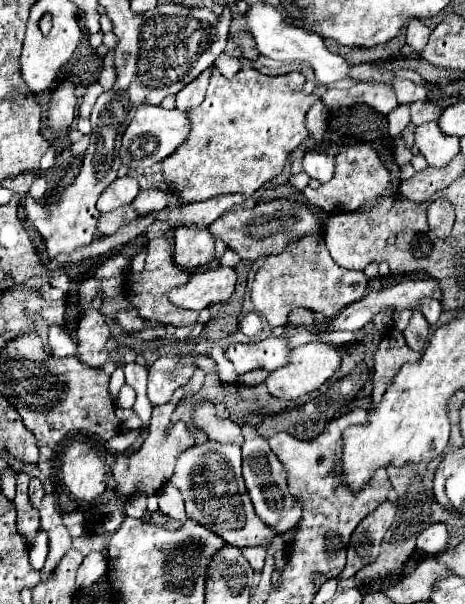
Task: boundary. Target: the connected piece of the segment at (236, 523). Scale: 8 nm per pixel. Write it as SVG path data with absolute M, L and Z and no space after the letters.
M205 441L185 449L177 457L175 473L167 481L183 493L187 507L187 517L207 527L225 539L225 543L235 547L251 547L271 543L277 535L259 521L253 511L251 499L247 495L243 477L241 477L241 449L235 445L225 445L219 441Z

